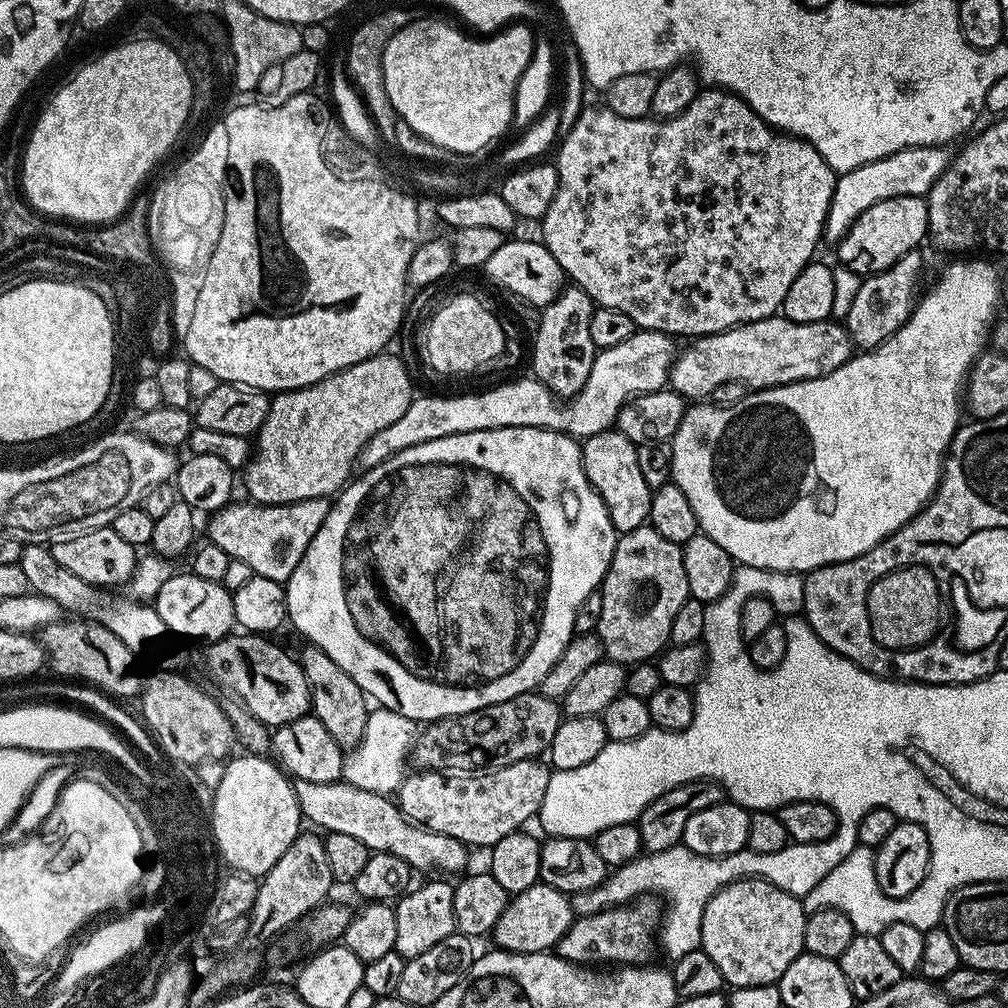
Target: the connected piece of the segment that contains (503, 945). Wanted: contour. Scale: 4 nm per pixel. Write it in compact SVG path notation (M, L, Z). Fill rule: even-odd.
M537 882L530 890L517 892L509 899L490 936L496 939L495 947L506 952L547 952L555 949L556 943L568 933L573 919L571 899L549 884Z

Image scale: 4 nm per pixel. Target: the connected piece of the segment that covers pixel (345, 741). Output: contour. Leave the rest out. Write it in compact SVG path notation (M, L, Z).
M305 643L303 647L298 653L298 661L309 682L311 715L316 716L322 726L326 726L330 738L338 742L341 750L356 748L366 731L366 718L370 711L369 697L364 695L358 682L354 682L354 678L350 678L350 674L346 674L346 670L342 670L342 666L334 662L334 658L330 658L330 654L326 654L316 644Z

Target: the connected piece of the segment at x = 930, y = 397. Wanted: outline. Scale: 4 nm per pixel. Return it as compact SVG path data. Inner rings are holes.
M968 258L965 264L948 264L944 268L944 273L936 280L936 285L929 290L928 296L921 295L918 303L913 307L911 316L896 333L891 336L886 342L882 342L877 348L870 348L861 351L859 354L853 355L851 360L847 360L842 366L838 366L838 370L834 370L825 376L815 376L812 380L800 380L796 384L783 384L782 386L774 386L773 388L757 388L749 391L746 397L746 404L738 402L738 406L734 406L732 412L730 406L718 406L711 402L696 402L685 411L682 422L678 426L678 430L672 435L670 441L672 445L672 479L671 483L678 485L682 490L682 494L686 494L686 499L689 500L691 508L694 510L694 516L698 518L700 523L700 532L703 535L714 538L714 542L718 542L718 546L722 546L722 550L726 550L726 554L730 554L733 561L737 565L745 564L746 566L758 566L766 570L782 570L783 572L799 572L807 574L814 571L815 568L822 566L830 566L838 562L846 562L850 558L858 558L862 554L866 554L874 546L878 546L890 534L897 532L906 522L910 522L922 509L928 505L928 501L936 495L936 488L940 484L940 476L944 473L944 457L948 455L948 447L954 438L957 428L962 423L960 417L960 408L962 412L962 389L967 385L968 373L972 370L972 365L976 363L976 359L985 351L986 345L989 343L994 325L997 323L996 311L1000 308L1000 272L991 264L991 259L980 258L984 260L972 260L976 258ZM774 408L784 408L786 410L786 418L780 418L780 422L762 422L762 418L766 414L776 414Z

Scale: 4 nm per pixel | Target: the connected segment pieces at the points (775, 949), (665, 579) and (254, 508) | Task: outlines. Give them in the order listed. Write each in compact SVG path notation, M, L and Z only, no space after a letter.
M735 880L706 902L700 947L722 970L725 985L749 988L776 984L786 974L786 966L804 952L805 919L800 896L791 896L768 880Z
M649 523L623 533L617 539L604 583L598 591L602 594L602 618L598 618L595 633L602 642L605 657L625 666L655 661L669 647L670 626L674 626L674 618L682 602L690 598L686 586L683 547L670 542L670 538L662 538L662 534L658 534L658 530L654 530Z
M323 496L293 504L236 503L230 502L225 508L220 508L207 517L207 539L214 546L222 546L222 550L226 550L226 554L231 560L246 562L246 566L250 566L252 575L281 582L288 581L290 574L294 574L298 562L302 562L302 554L306 554L310 542L314 542L314 534L318 534L318 530L322 530L322 522L326 522L326 514L330 507L329 501Z

